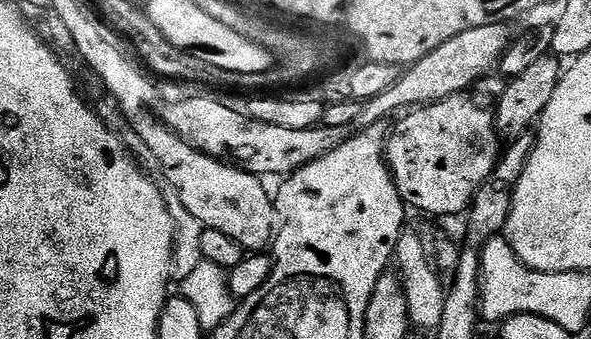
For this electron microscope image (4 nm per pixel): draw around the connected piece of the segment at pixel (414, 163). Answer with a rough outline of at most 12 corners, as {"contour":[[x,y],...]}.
{"contour":[[463,93],[403,114],[385,160],[407,208],[458,215],[498,166]]}

